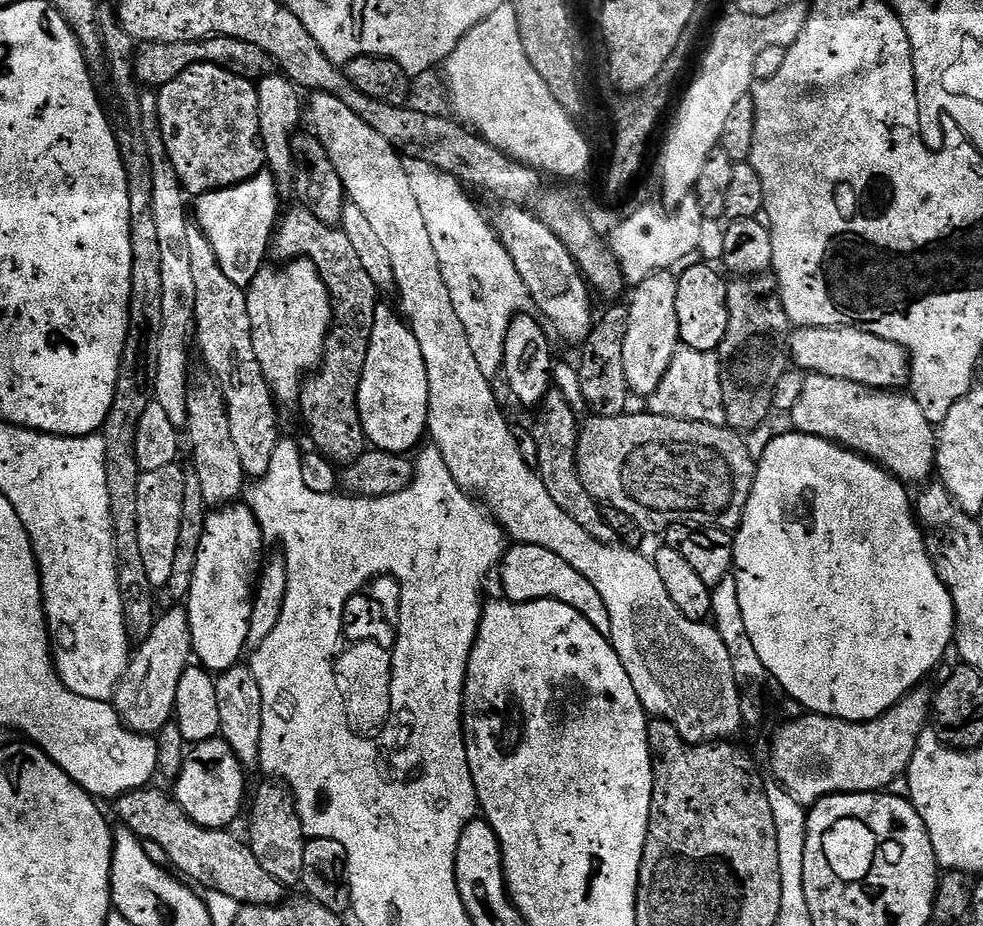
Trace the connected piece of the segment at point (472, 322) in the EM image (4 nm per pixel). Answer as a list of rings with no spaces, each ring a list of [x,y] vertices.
[[[404,160],[404,169],[410,178],[410,190],[414,190],[414,198],[418,202],[418,210],[422,210],[422,218],[426,221],[426,230],[430,234],[430,242],[434,242],[434,254],[438,254],[438,266],[442,266],[442,278],[446,278],[446,290],[450,290],[450,298],[454,302],[454,310],[458,310],[458,318],[462,318],[462,326],[466,326],[466,338],[470,338],[470,350],[474,350],[474,359],[486,378],[495,381],[501,375],[504,366],[504,343],[506,330],[510,330],[510,322],[515,316],[527,313],[530,308],[530,297],[522,282],[522,274],[514,266],[506,246],[502,246],[496,237],[495,229],[476,209],[476,204],[467,196],[465,185],[455,176],[440,171],[425,160]]]

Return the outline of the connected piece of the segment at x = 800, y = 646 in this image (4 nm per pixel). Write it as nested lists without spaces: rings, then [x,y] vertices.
[[[795,430],[787,431],[774,437],[765,446],[764,453],[759,453],[752,493],[734,536],[736,549],[732,562],[738,586],[738,602],[742,605],[742,618],[746,621],[750,642],[754,642],[758,658],[762,658],[765,673],[769,677],[773,676],[784,687],[789,701],[818,716],[829,716],[851,724],[865,724],[868,720],[877,720],[879,716],[886,715],[903,696],[921,687],[931,677],[932,671],[948,656],[946,654],[953,647],[956,635],[954,602],[936,572],[934,557],[928,551],[924,534],[914,515],[913,497],[908,497],[909,489],[904,481],[890,475],[875,460],[869,460],[840,444]]]

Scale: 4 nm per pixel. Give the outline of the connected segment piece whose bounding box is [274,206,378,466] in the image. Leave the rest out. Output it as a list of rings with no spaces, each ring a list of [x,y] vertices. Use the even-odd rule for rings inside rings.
[[[303,206],[289,214],[288,220],[281,219],[278,231],[274,236],[274,252],[281,256],[281,261],[291,262],[301,258],[307,258],[314,262],[322,282],[328,288],[328,297],[332,299],[332,326],[328,329],[328,337],[324,343],[324,359],[321,360],[319,368],[315,369],[305,379],[304,386],[300,390],[298,409],[304,415],[304,424],[312,435],[315,451],[321,456],[328,457],[336,466],[347,466],[353,464],[361,454],[366,451],[366,441],[362,422],[358,414],[358,386],[362,378],[362,370],[366,366],[366,350],[370,346],[370,330],[374,330],[374,310],[378,303],[378,289],[366,274],[366,269],[358,259],[358,253],[350,238],[340,227],[332,227],[320,222],[318,218]]]

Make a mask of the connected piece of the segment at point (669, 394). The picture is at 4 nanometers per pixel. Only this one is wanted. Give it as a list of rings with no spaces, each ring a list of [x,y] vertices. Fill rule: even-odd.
[[[683,346],[677,348],[658,390],[647,397],[646,408],[647,411],[666,418],[706,422],[710,426],[727,425],[719,355],[716,352],[699,352]]]

